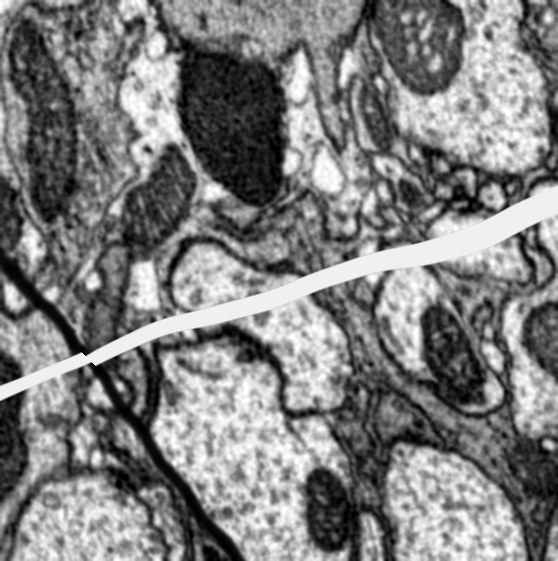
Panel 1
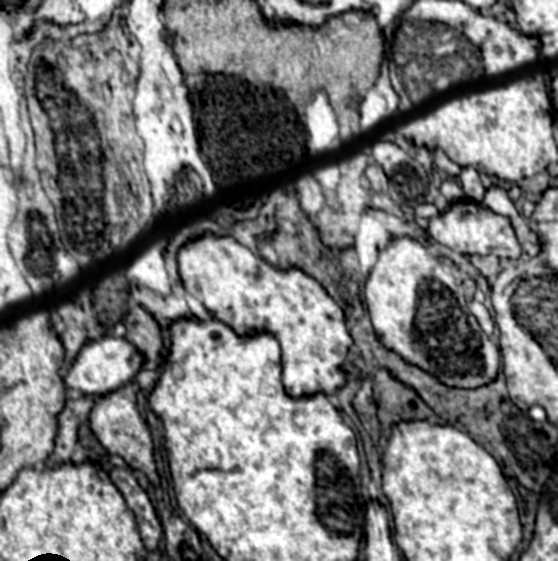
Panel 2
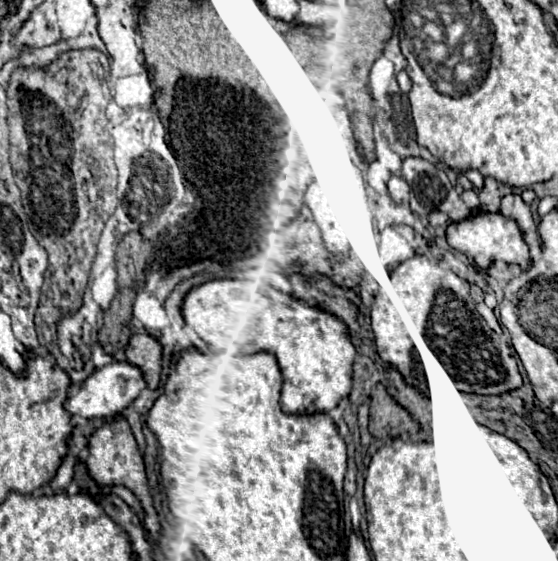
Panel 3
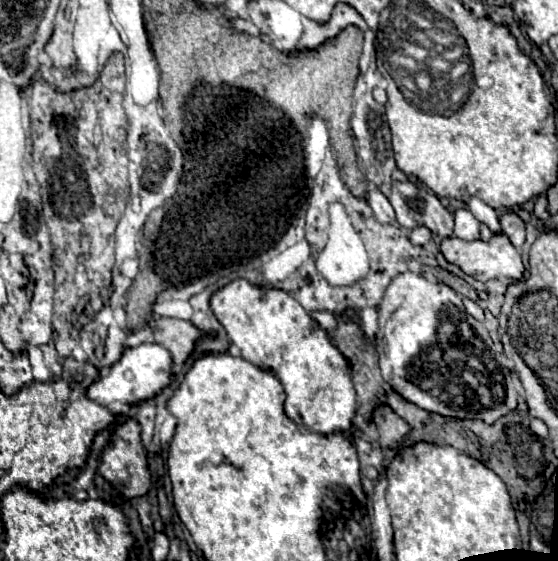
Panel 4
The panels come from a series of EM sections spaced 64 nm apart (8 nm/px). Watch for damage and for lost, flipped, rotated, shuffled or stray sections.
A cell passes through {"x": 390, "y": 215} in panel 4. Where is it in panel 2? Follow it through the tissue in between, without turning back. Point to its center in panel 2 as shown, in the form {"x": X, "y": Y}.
{"x": 377, "y": 178}

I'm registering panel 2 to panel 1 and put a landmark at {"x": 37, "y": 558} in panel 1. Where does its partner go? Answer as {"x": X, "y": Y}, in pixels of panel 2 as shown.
{"x": 19, "y": 545}

